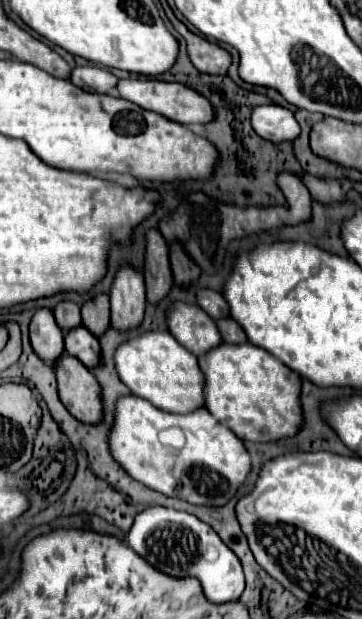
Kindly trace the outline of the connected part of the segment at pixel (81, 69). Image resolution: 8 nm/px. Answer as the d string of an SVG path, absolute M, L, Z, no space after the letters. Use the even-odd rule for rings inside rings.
M77 66L71 70L69 80L79 88L87 88L87 92L113 92L117 78L99 66Z

